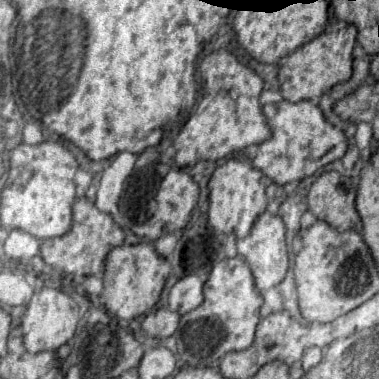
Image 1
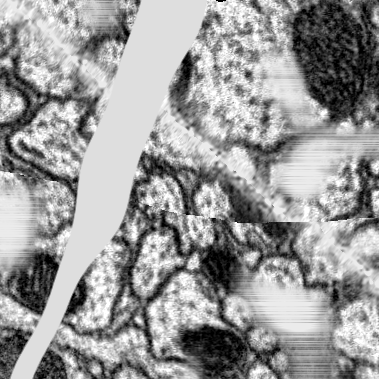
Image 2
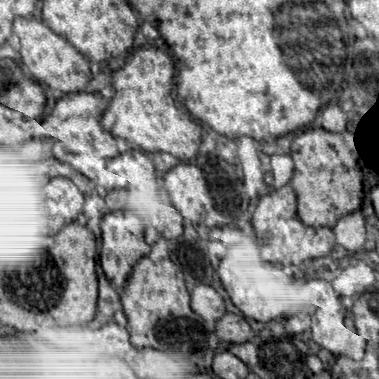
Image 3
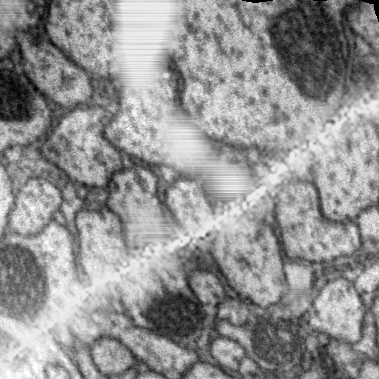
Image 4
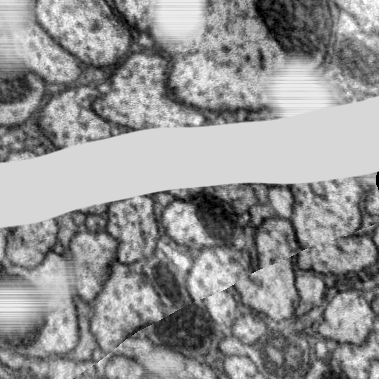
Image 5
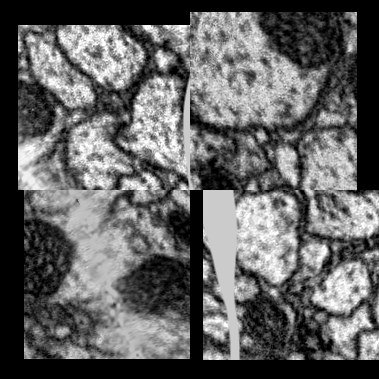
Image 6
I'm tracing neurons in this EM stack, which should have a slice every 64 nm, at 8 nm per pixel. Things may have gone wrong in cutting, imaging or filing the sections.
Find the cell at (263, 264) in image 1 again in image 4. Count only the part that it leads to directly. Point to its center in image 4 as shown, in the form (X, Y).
(101, 234)

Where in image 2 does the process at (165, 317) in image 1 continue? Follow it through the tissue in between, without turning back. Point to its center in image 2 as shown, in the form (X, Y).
(263, 339)

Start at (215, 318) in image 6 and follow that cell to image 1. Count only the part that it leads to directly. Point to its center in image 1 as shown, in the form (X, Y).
(155, 365)

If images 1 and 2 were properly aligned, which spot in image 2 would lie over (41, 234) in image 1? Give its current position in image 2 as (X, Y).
(344, 234)

